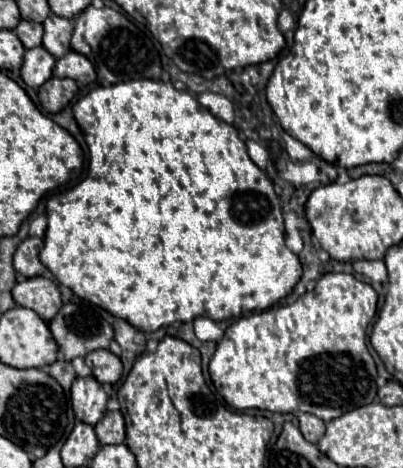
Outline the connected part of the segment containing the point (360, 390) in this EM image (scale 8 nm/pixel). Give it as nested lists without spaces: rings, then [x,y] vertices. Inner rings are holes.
[[[325,274],[313,292],[305,292],[289,306],[275,306],[233,322],[209,362],[209,376],[217,392],[235,410],[259,408],[269,412],[309,412],[329,422],[377,398],[377,370],[365,344],[365,332],[377,310],[377,292],[353,274]]]

